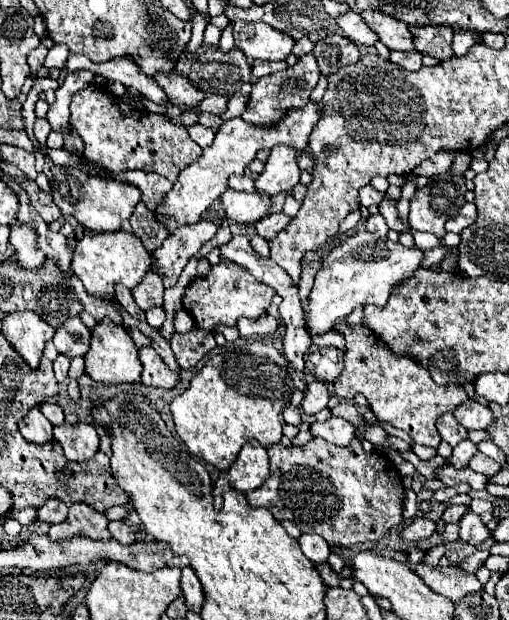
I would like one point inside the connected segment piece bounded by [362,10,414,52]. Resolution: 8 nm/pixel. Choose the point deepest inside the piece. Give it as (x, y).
(393, 33)

